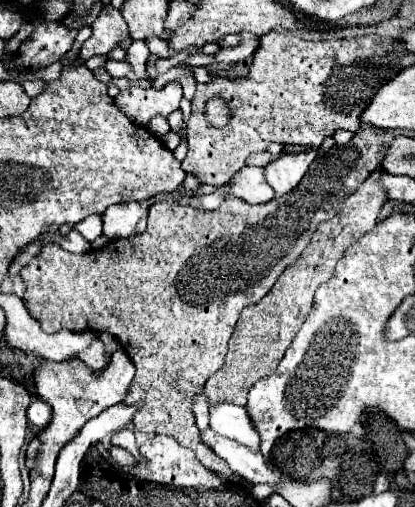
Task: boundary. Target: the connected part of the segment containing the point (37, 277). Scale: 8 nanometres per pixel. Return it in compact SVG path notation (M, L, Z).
M374 128L358 130L352 144L336 146L318 156L298 190L286 194L286 198L276 196L266 204L252 206L230 195L212 212L186 208L176 202L158 202L152 206L148 228L140 236L124 240L116 238L104 248L84 254L72 254L56 244L48 244L20 273L25 284L24 302L46 332L58 332L60 328L72 332L94 330L110 332L120 340L120 346L136 366L134 382L124 398L124 402L142 402L142 410L138 410L132 422L136 430L174 436L182 446L194 450L196 458L208 470L228 474L230 480L242 482L244 478L230 474L226 462L200 442L200 430L196 428L192 414L192 396L200 392L208 376L222 366L228 340L242 308L260 302L270 292L284 268L294 264L302 254L318 222L332 218L338 212L338 206L342 206L342 198L352 194L374 170L378 170L394 138L394 132L376 132Z

